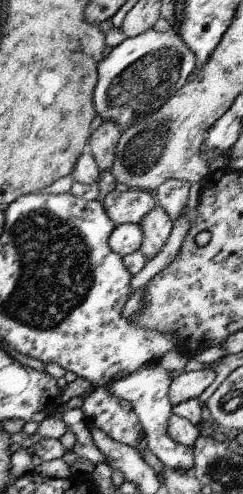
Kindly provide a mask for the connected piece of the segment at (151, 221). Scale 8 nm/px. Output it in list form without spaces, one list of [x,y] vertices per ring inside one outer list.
[[[159,205],[143,219],[140,225],[143,231],[143,241],[140,248],[146,261],[151,261],[163,251],[173,229],[169,215]]]

